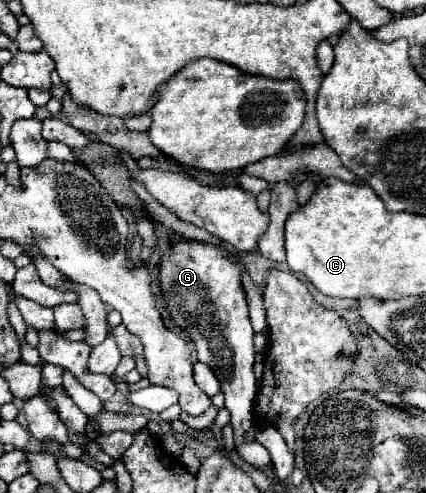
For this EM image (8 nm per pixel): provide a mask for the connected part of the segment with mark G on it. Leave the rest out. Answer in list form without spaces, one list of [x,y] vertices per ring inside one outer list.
[[[199,241],[177,243],[177,247],[169,247],[167,255],[161,261],[159,281],[173,321],[195,341],[199,361],[209,365],[221,383],[225,407],[231,413],[231,425],[235,431],[235,451],[255,469],[265,469],[273,467],[269,451],[259,441],[245,439],[255,419],[253,407],[257,395],[257,377],[253,373],[255,333],[251,329],[249,307],[241,285],[243,269],[245,265],[241,261],[233,263],[223,249],[217,249],[213,245],[205,245]]]

